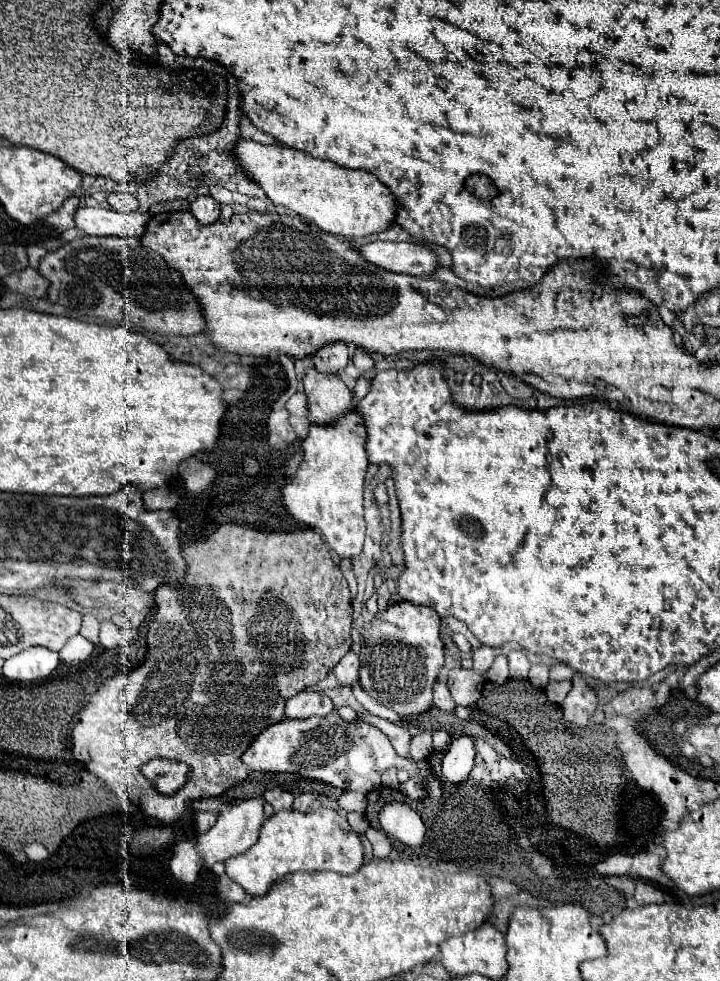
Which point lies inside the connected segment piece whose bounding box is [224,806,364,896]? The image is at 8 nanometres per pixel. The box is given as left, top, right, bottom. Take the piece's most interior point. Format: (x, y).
(290, 841)

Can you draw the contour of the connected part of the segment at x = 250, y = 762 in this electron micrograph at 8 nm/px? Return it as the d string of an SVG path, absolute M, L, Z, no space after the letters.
M330 712L324 718L284 718L278 724L268 726L242 754L242 762L258 772L294 772L344 792L356 790L364 794L380 786L384 770L402 766L402 758L394 752L386 734L364 722L344 722L336 712Z

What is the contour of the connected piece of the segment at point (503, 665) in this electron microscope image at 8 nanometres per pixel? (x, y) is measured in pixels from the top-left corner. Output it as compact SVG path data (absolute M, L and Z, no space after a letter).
M504 654L496 656L490 670L486 672L486 680L490 680L492 684L504 684L508 680L508 662L506 662Z

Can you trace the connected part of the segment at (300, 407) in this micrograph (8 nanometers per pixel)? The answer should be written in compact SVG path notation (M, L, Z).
M298 392L294 394L288 404L286 404L288 412L294 414L294 416L306 416L306 394L304 392Z

